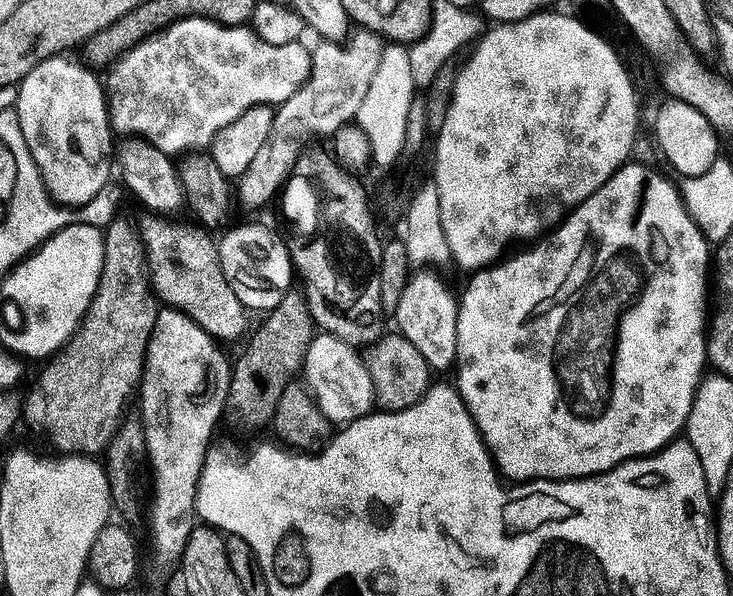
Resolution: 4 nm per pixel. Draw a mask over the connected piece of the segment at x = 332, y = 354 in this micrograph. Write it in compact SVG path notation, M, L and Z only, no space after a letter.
M316 336L305 356L302 380L318 402L322 414L326 414L333 425L350 425L364 416L373 415L377 407L376 387L370 378L370 370L364 365L364 356L333 336Z

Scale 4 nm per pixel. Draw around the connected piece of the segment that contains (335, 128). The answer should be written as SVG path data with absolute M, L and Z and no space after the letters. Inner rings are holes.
M360 30L357 33L347 41L348 46L325 40L317 48L315 46L309 81L290 100L277 107L270 137L266 138L265 145L250 164L250 169L239 177L236 186L239 207L240 204L248 210L264 207L283 191L287 180L295 172L302 154L302 144L316 136L335 137L341 129L357 119L386 47L379 33L369 30Z

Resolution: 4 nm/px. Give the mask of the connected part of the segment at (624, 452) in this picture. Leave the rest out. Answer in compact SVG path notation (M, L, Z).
M629 162L618 169L614 178L606 182L594 198L582 202L582 206L570 213L560 227L553 228L539 242L520 250L525 252L517 256L509 255L499 263L477 271L471 277L473 280L469 282L464 296L462 292L459 297L458 391L505 481L587 480L590 476L601 476L628 460L655 456L675 440L681 439L688 427L696 395L706 376L704 368L709 367L710 265L714 252L695 218L688 213L681 189L676 184L672 185L662 173L636 163Z

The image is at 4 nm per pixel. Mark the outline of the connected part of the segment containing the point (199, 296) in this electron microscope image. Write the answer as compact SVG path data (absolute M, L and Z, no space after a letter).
M148 218L142 224L142 239L144 241L144 254L146 257L146 268L150 273L150 283L152 291L157 297L169 308L179 308L194 322L198 322L198 326L202 326L202 330L206 330L211 334L217 342L225 342L224 340L240 340L249 335L248 316L250 310L238 300L238 295L230 288L222 270L222 262L220 261L220 250L217 241L211 240L209 233L204 230L195 232L192 228L187 228L184 224L172 224L168 218Z

